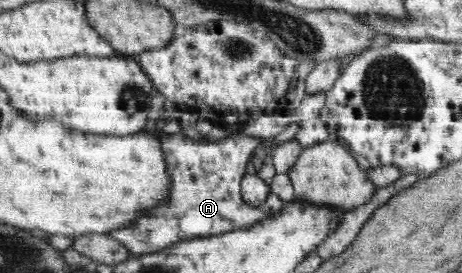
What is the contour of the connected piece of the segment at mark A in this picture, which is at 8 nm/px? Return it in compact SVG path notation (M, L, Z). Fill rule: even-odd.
M163 131L159 134L160 148L163 152L167 173L169 174L171 185L167 196L167 201L153 209L143 212L130 227L117 228L107 232L114 240L120 241L129 248L132 257L152 254L170 247L174 243L185 240L197 239L198 237L222 235L236 230L248 230L256 224L262 224L266 218L278 216L286 206L288 201L282 200L278 195L270 192L268 198L261 206L251 206L241 196L241 181L245 174L248 161L251 160L256 148L264 142L264 138L254 138L245 136L239 132L239 136L226 137L225 139L201 139L195 140L185 135L166 134Z

